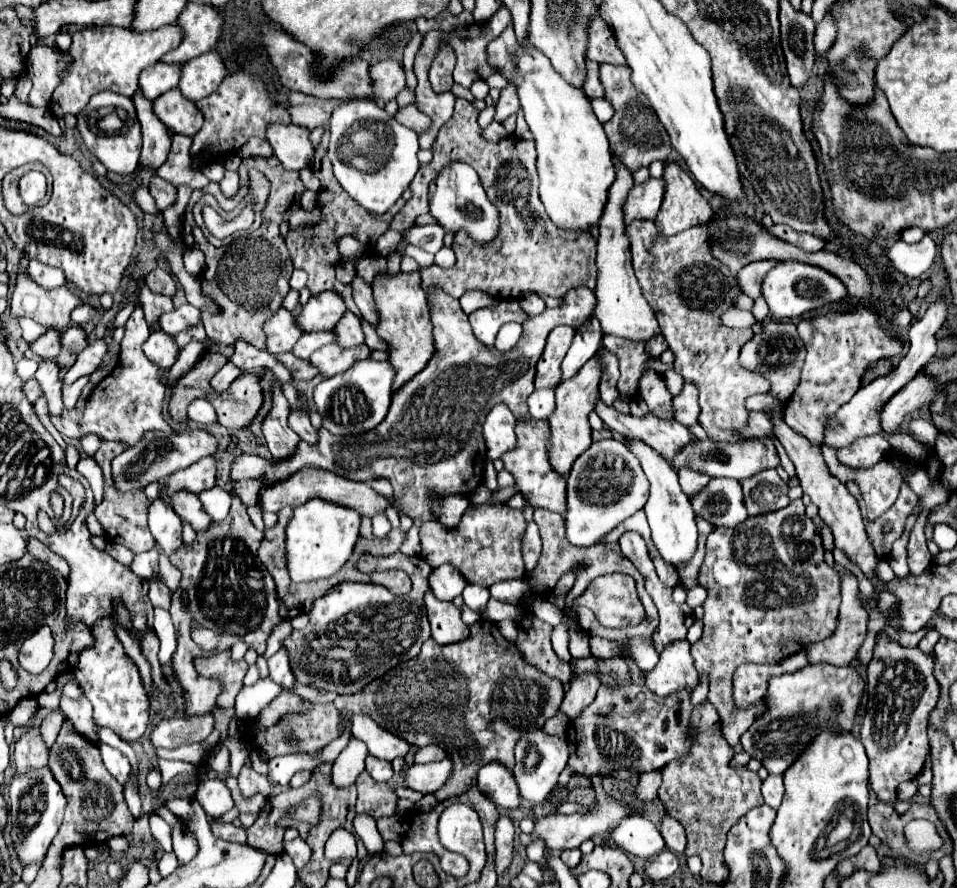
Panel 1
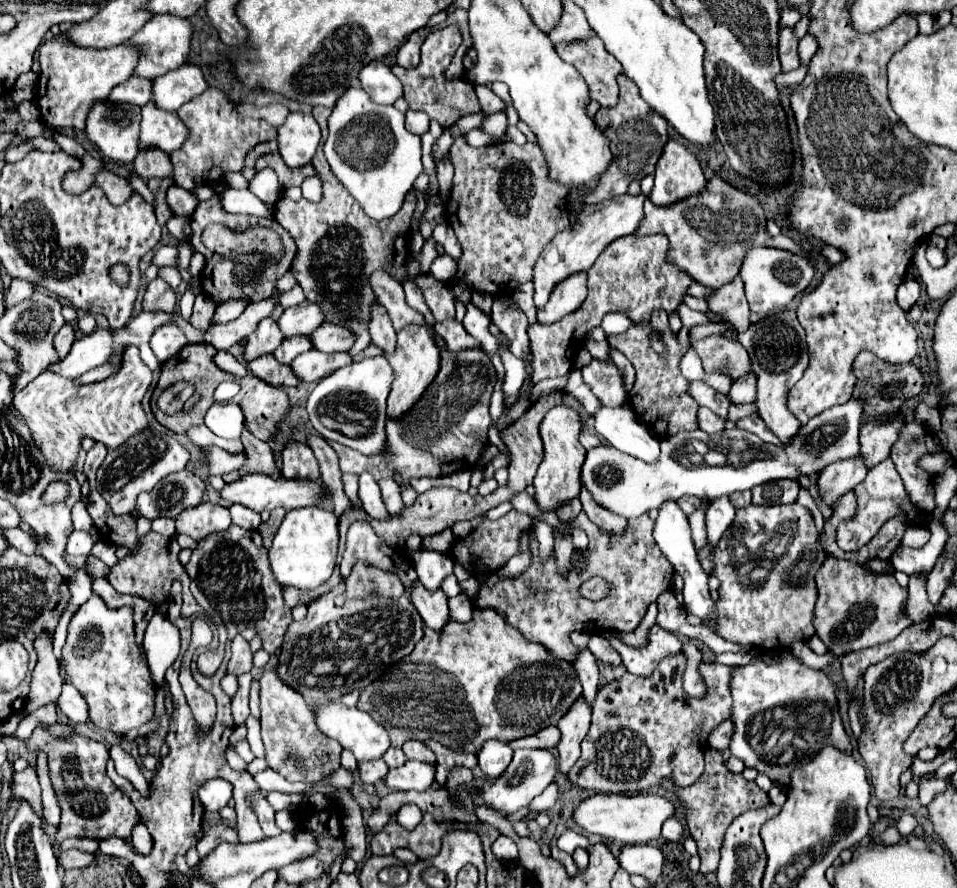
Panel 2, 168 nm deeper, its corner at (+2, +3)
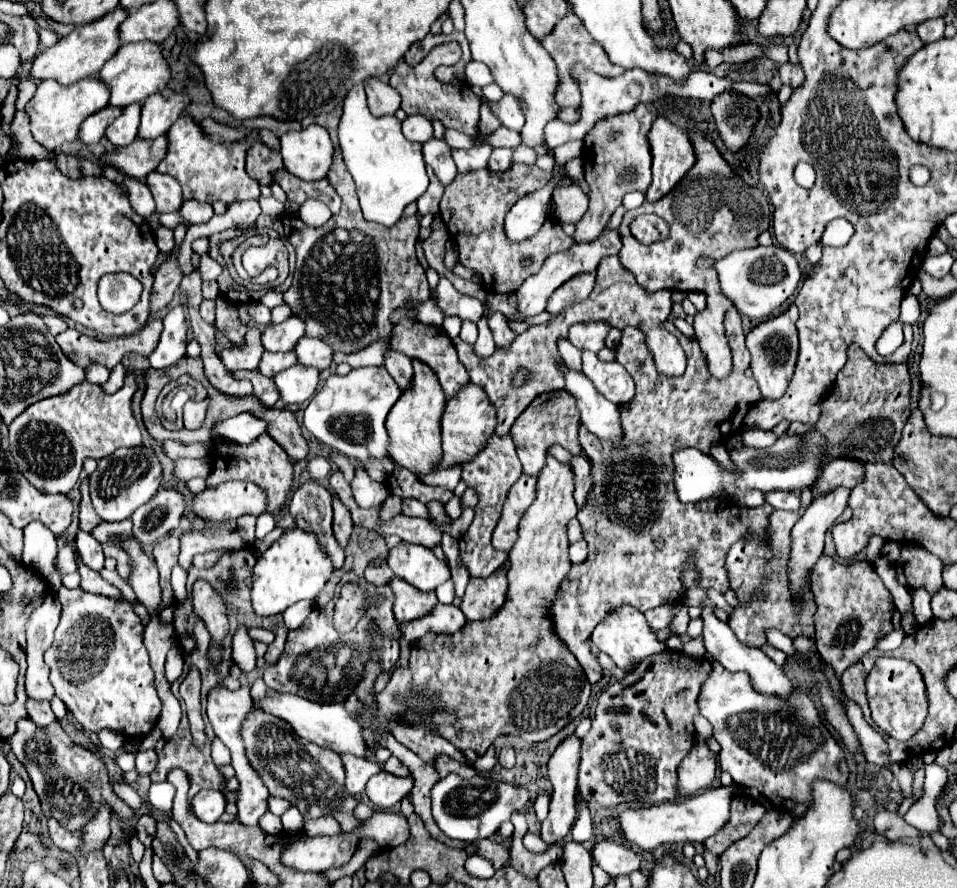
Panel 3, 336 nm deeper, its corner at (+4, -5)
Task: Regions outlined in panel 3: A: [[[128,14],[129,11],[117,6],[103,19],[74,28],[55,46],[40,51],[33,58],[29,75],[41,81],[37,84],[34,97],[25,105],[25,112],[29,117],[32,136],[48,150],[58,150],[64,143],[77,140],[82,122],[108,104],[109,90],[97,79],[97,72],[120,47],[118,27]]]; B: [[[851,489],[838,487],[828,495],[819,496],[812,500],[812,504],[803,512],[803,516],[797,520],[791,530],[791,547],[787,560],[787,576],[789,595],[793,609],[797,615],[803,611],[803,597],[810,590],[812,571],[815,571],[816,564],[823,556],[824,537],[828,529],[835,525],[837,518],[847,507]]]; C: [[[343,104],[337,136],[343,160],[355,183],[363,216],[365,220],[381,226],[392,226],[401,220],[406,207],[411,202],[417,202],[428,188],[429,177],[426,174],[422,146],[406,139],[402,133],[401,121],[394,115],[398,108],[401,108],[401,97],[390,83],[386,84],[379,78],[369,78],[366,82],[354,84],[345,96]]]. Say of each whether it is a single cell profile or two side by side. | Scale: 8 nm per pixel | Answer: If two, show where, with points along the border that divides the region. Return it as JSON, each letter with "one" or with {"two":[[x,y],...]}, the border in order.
{"A":{"two":[[96,76],[89,75],[67,86],[51,78],[41,81]]},"B":"one","C":{"two":[[366,82],[364,84],[364,93],[369,111],[376,116],[393,115]]}}

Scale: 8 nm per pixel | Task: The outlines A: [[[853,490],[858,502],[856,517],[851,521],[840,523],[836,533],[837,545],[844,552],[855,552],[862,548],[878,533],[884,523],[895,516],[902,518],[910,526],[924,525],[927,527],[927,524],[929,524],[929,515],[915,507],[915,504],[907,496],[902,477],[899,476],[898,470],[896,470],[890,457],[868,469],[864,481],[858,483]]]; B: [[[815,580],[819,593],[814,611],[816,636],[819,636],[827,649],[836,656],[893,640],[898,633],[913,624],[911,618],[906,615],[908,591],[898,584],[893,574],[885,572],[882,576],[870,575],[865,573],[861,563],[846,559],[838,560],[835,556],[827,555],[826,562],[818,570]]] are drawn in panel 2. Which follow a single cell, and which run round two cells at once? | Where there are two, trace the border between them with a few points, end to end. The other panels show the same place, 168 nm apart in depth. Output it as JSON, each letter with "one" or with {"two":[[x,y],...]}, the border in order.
{"A":"one","B":"one"}

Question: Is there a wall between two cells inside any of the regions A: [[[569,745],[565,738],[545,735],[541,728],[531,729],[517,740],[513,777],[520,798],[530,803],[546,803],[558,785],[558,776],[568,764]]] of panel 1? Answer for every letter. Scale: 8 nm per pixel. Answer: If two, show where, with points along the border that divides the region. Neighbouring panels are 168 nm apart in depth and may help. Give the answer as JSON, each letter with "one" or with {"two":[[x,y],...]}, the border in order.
{"A":"one"}

